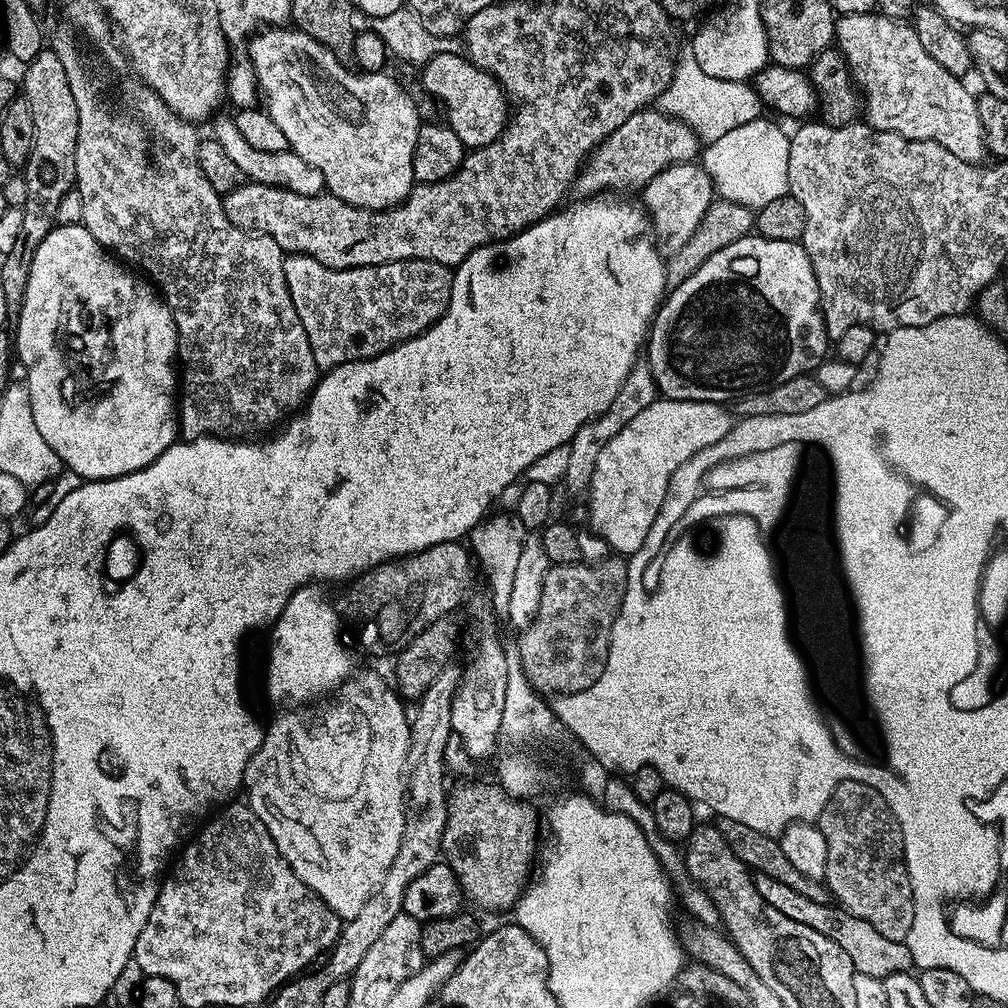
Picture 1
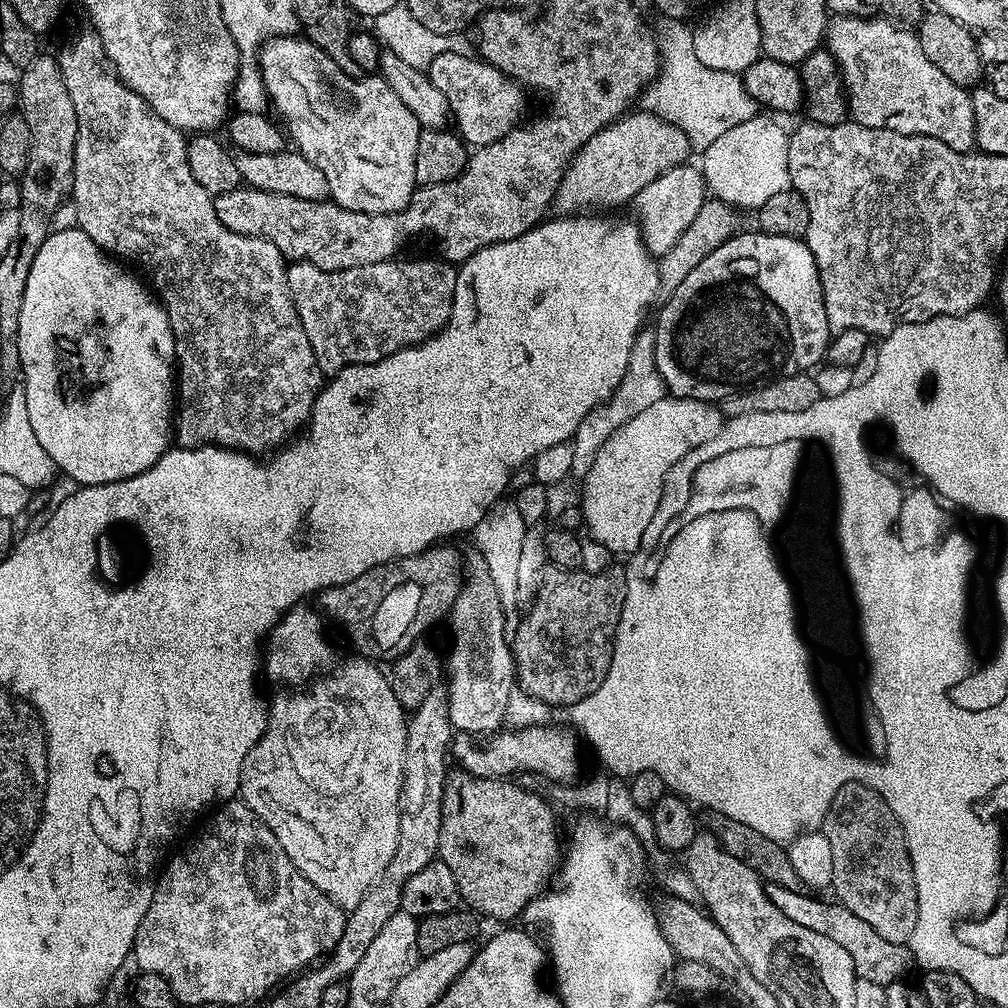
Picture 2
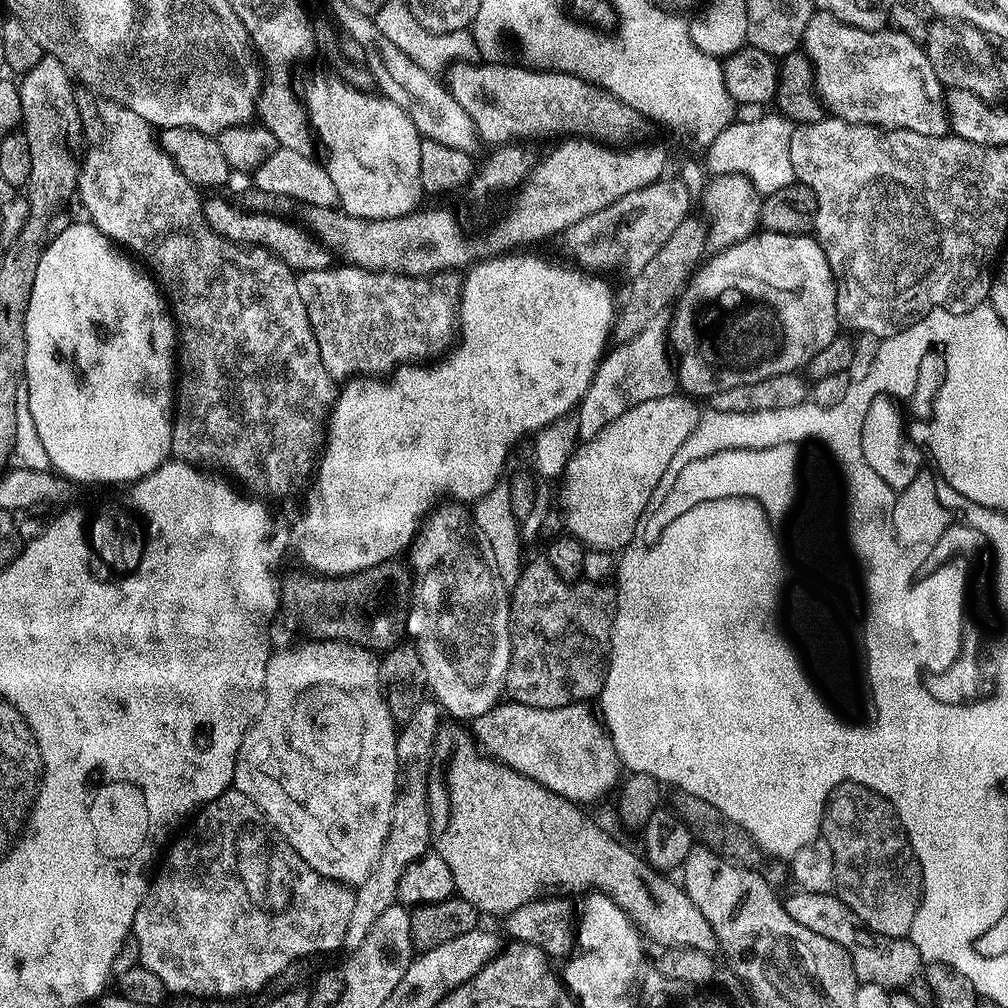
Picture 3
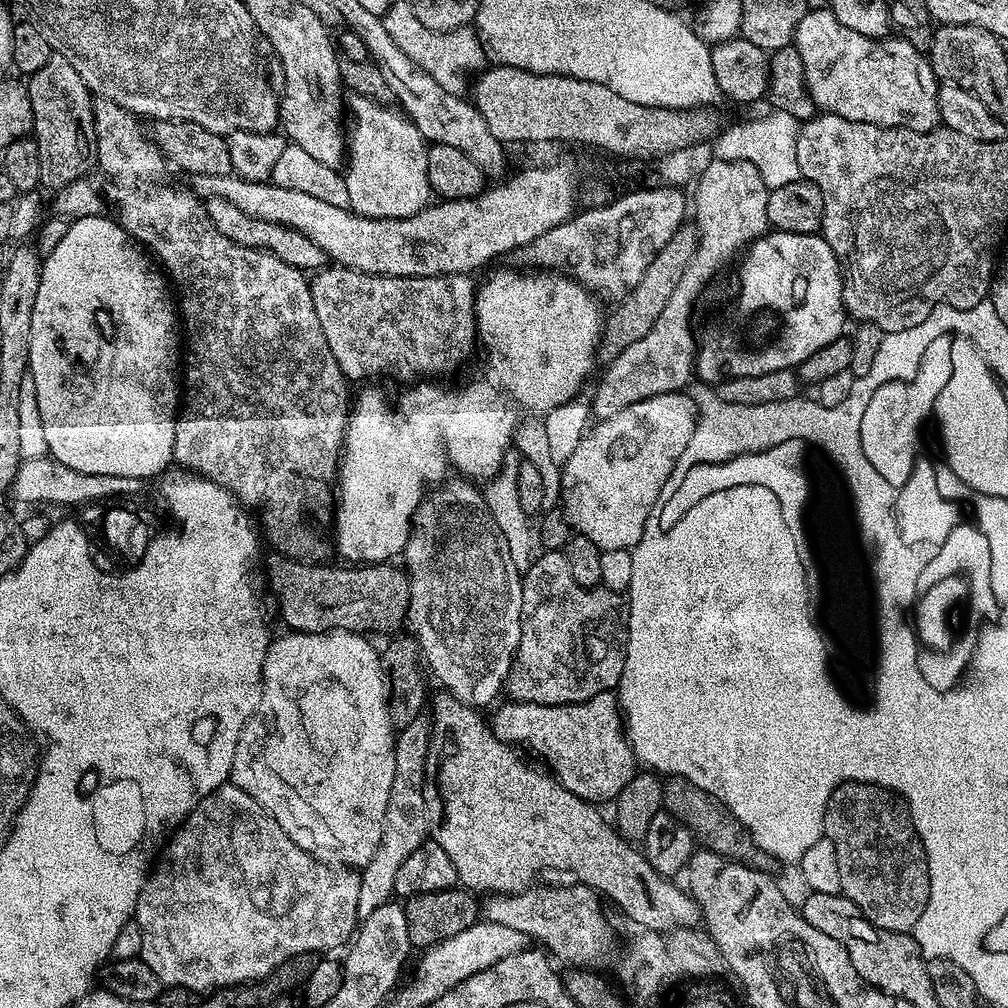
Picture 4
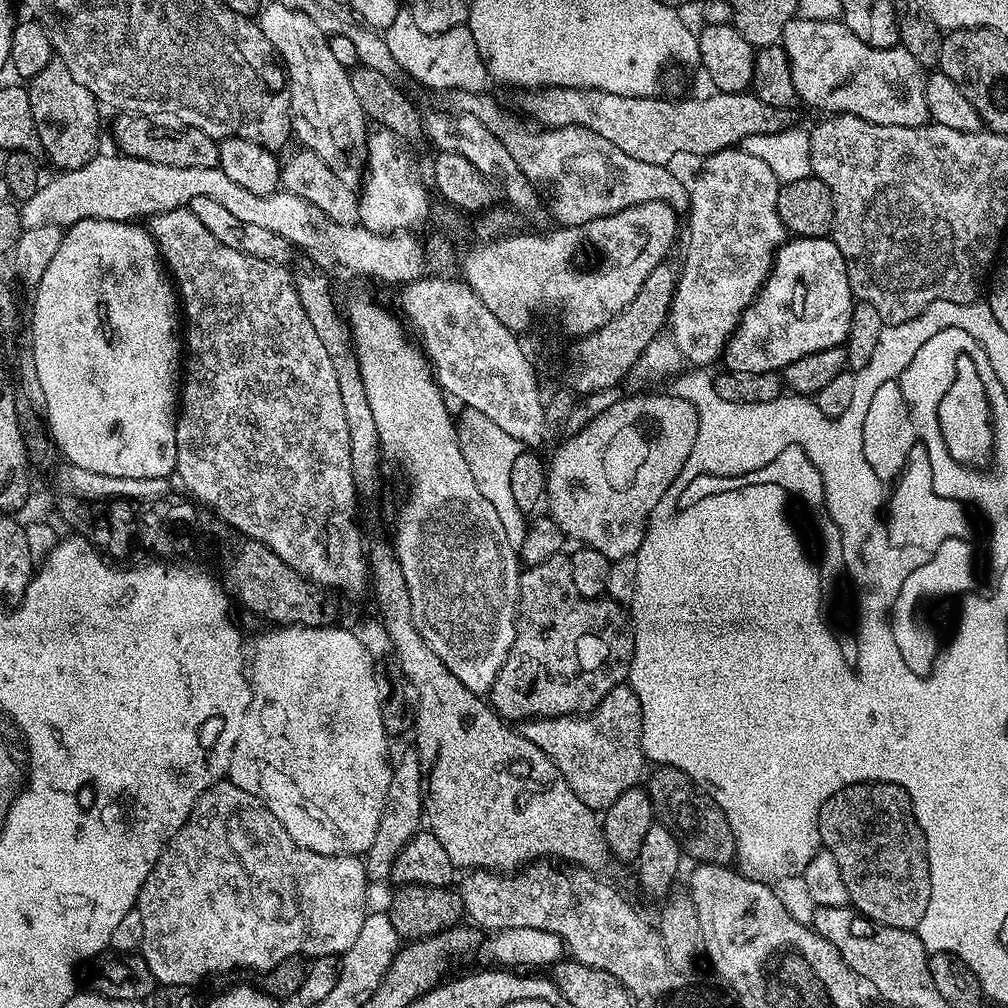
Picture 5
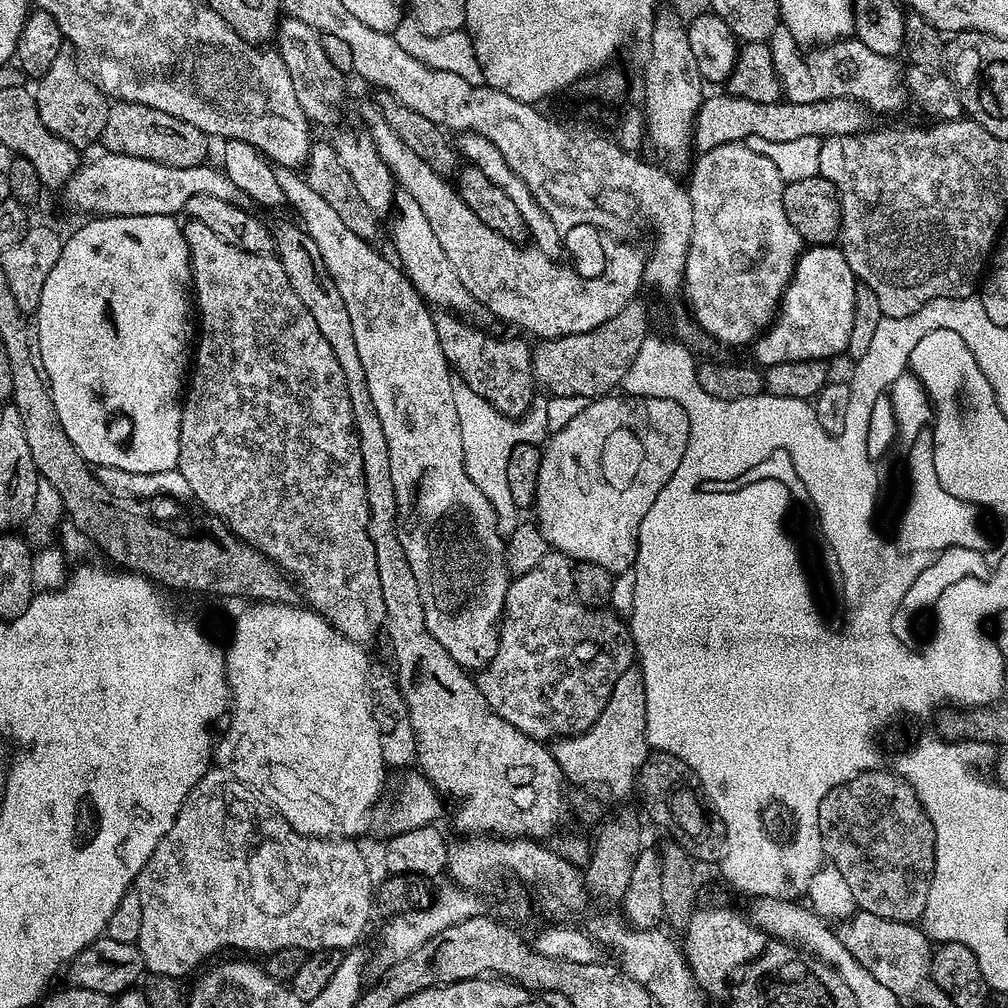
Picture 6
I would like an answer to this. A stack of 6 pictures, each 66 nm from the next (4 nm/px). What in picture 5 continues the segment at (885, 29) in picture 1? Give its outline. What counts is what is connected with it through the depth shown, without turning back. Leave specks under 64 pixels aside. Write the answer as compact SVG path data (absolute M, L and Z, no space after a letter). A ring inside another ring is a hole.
M793 18L786 30L780 35L780 44L790 62L790 74L794 78L794 90L799 103L809 104L812 108L824 112L820 114L843 114L857 116L860 120L874 122L878 126L910 126L920 128L929 123L926 106L925 69L910 54L910 50L901 48L875 48L866 46L839 19L805 20Z

